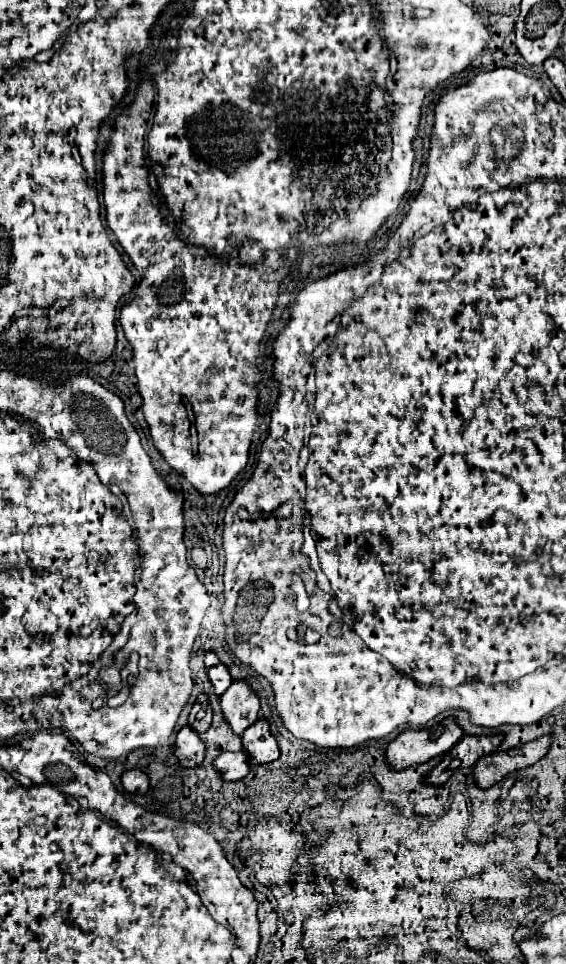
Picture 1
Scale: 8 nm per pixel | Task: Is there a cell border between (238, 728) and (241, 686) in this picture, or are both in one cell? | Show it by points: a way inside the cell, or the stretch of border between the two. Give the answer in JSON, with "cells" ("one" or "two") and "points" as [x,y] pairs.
{"cells":"one","points":[[236,722]]}

